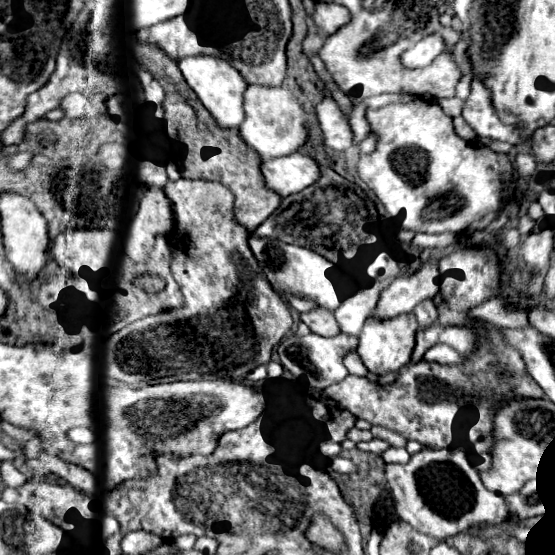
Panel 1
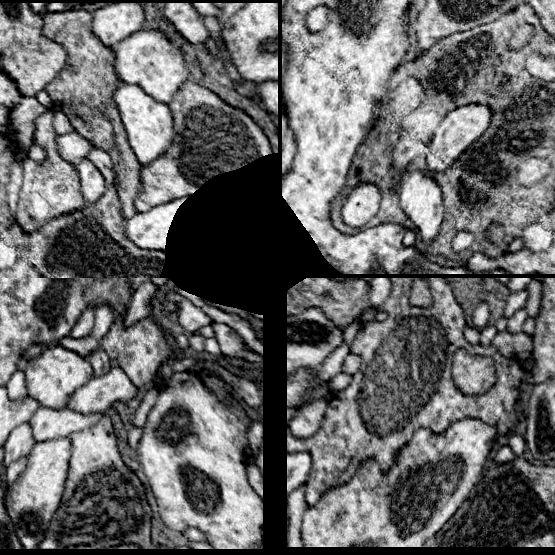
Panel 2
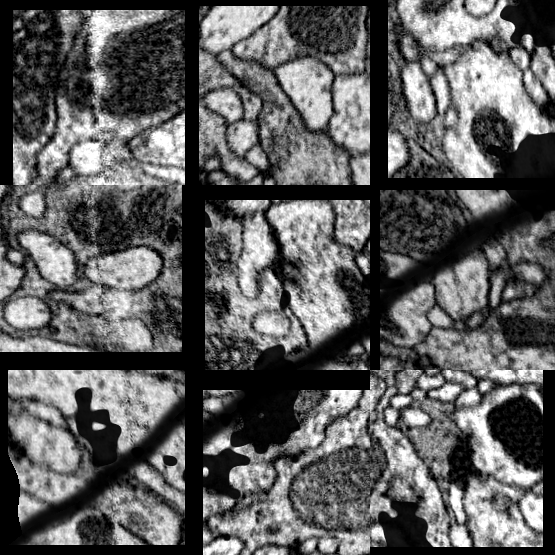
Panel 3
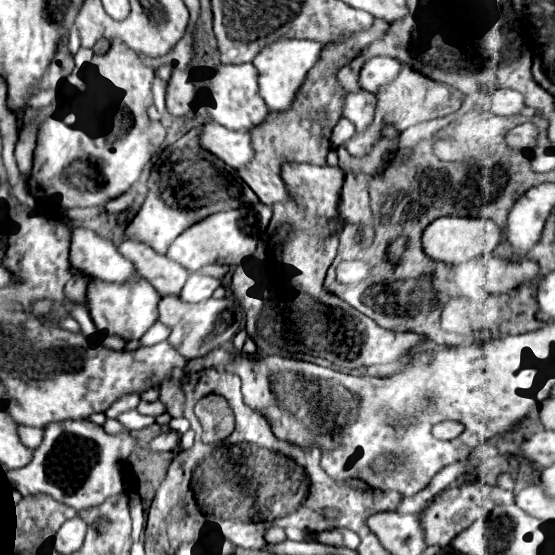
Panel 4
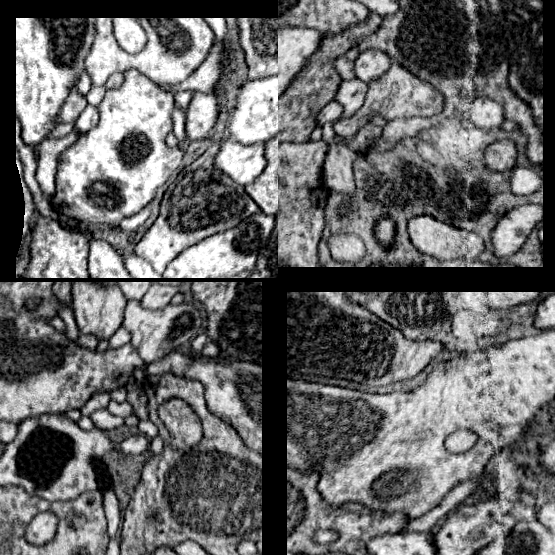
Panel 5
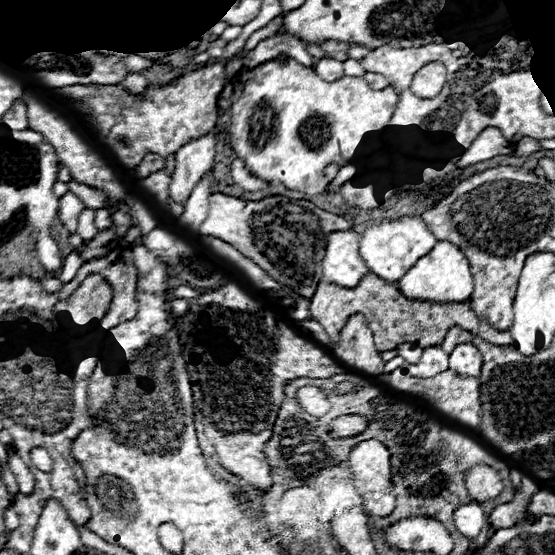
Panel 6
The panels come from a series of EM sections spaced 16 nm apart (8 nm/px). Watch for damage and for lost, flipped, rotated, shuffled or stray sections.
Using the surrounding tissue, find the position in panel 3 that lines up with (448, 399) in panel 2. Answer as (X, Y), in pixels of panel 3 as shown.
(356, 431)

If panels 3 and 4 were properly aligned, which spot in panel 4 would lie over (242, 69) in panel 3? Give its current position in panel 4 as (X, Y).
(359, 38)

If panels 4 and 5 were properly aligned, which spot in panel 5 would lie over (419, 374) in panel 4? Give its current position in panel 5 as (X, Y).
(437, 383)

